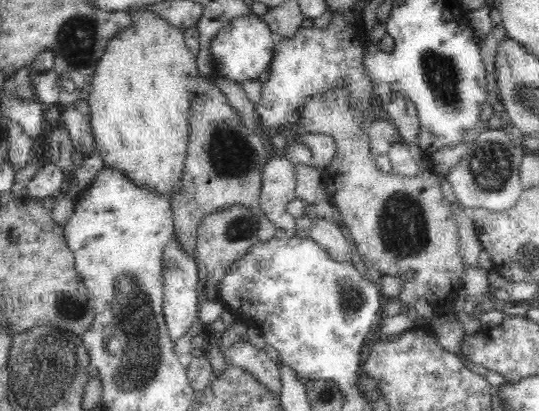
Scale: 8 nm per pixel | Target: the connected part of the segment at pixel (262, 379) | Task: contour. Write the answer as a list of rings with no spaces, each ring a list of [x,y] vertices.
[[[237,342],[237,344],[231,344],[223,353],[227,364],[245,368],[246,372],[250,372],[255,380],[263,385],[263,388],[280,394],[281,373],[265,350],[259,350],[249,342]]]

